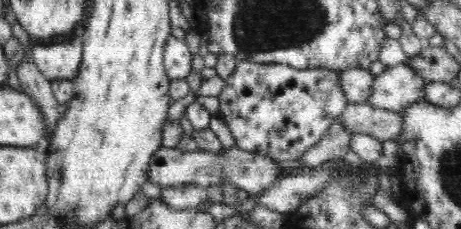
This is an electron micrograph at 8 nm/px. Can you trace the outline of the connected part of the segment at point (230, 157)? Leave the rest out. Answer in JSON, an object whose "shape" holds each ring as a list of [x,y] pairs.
{"shape":[[[162,146],[152,156],[147,180],[161,186],[162,189],[186,183],[196,183],[208,187],[217,183],[222,185],[224,182],[231,182],[239,189],[246,190],[252,197],[262,194],[264,190],[268,190],[268,186],[272,186],[272,182],[276,182],[280,176],[289,173],[282,171],[279,162],[240,150],[236,146],[224,148],[222,151],[222,153],[210,153],[196,150],[186,153]]]}

